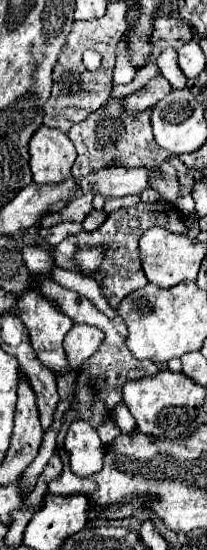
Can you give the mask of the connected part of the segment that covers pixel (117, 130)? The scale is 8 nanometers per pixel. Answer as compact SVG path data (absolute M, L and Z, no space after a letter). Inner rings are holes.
M109 100L109 104L79 122L69 130L69 140L77 148L77 160L73 166L73 178L81 178L91 174L93 170L105 168L105 158L121 158L123 166L161 166L161 162L169 160L169 152L157 146L153 132L151 132L151 122L149 114L141 114L137 122L133 118L125 118L121 110L117 110L117 100Z

